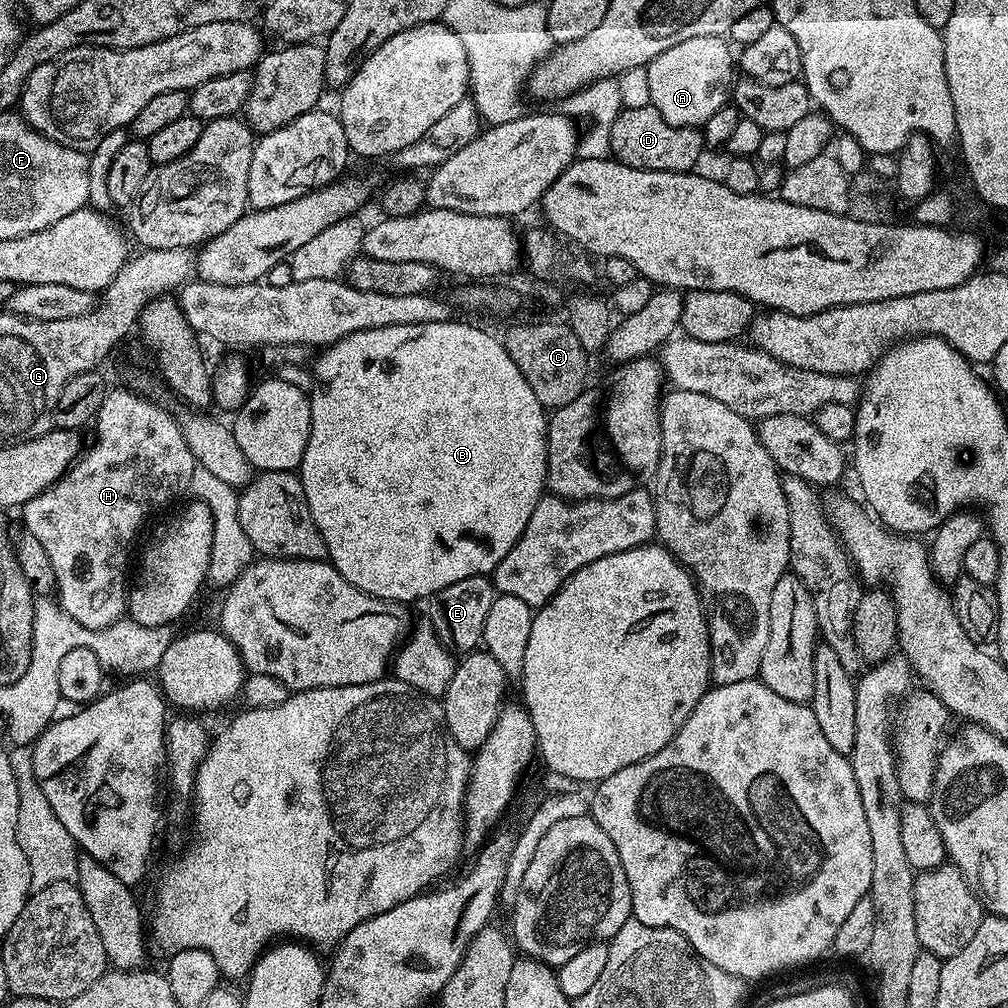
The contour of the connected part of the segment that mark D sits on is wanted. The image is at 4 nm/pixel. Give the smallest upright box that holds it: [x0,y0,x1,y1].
[610,102,706,172]

